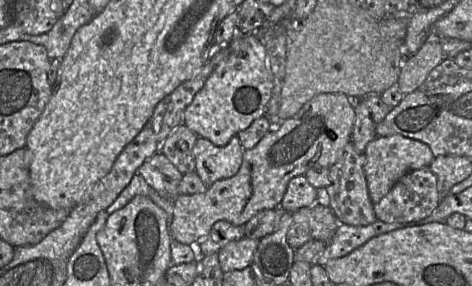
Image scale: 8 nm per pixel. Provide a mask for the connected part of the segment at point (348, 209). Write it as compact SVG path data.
M352 141L348 142L339 159L329 167L330 183L325 188L329 197L329 207L342 224L366 226L377 220L374 213L366 177L364 174L365 154L355 150Z

